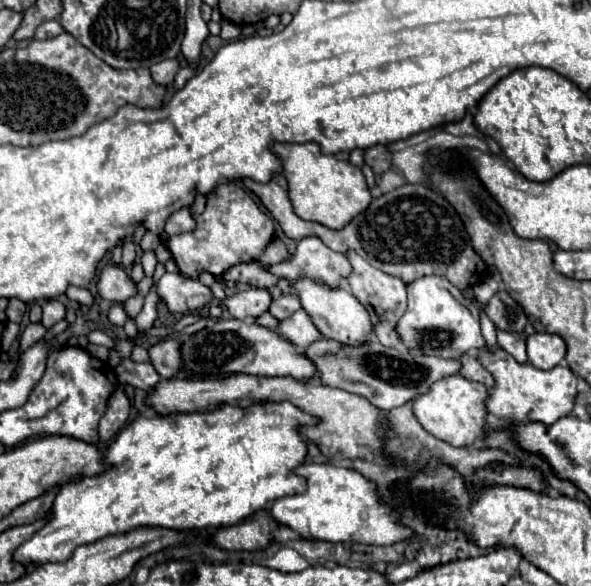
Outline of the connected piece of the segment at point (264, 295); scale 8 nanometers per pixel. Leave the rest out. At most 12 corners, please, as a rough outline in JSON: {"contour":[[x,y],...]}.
{"contour":[[258,288],[228,294],[222,304],[234,318],[268,312],[272,296]]}

